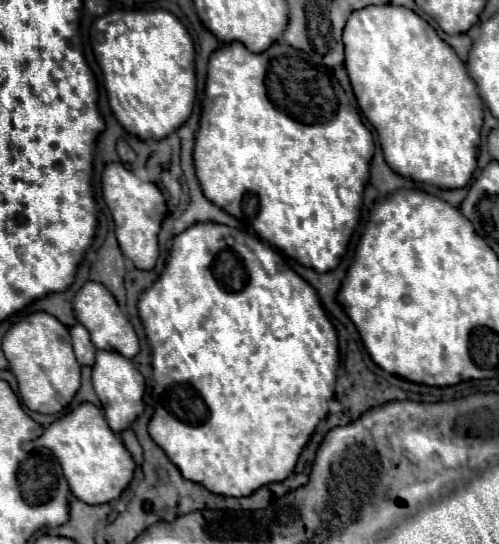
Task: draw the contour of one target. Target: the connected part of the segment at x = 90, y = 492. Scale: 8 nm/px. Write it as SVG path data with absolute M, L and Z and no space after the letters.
M81 403L61 419L53 421L35 441L39 447L53 451L59 459L71 493L87 505L101 505L119 499L133 479L135 463L121 439L107 427L105 415L93 403Z

